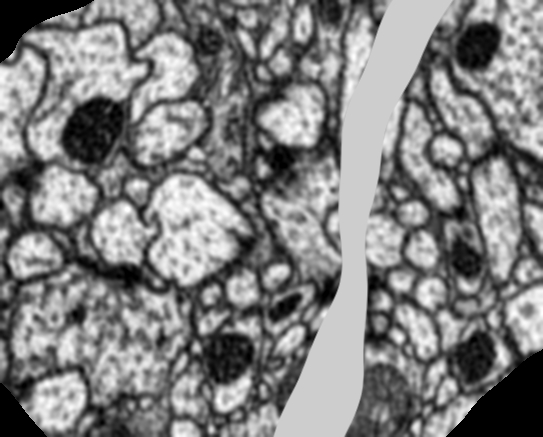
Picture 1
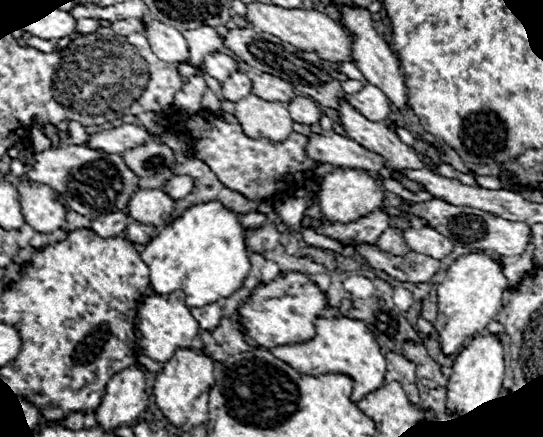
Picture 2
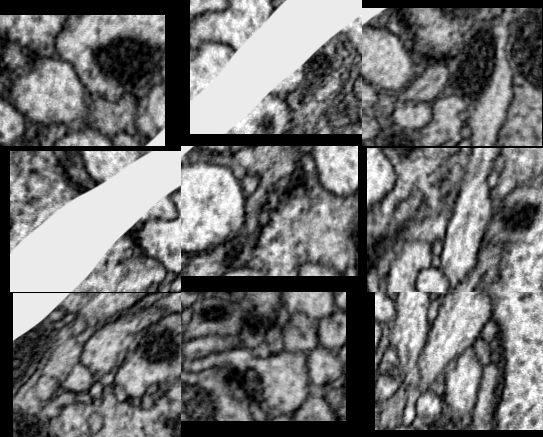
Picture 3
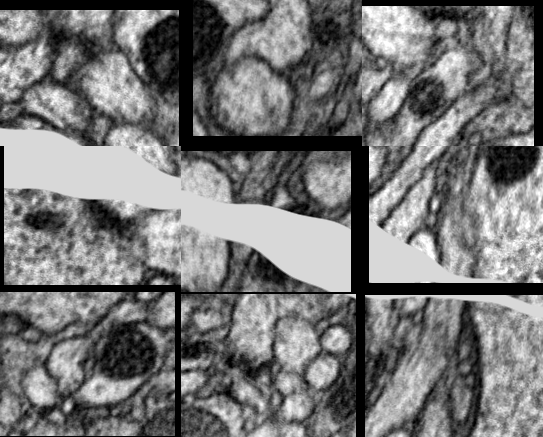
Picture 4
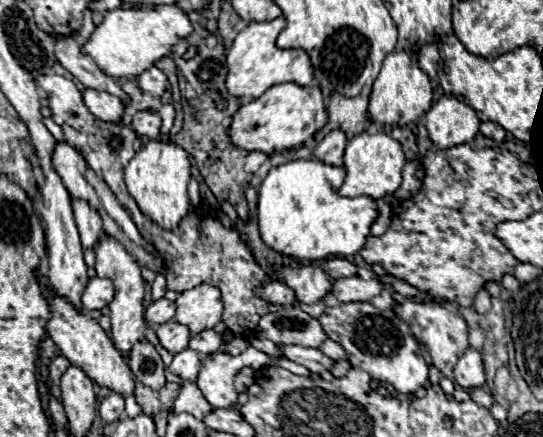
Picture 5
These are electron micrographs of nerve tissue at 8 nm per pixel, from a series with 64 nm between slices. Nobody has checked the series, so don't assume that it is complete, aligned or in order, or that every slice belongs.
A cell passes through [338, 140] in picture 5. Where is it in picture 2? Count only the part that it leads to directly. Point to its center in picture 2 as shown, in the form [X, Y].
[207, 316]

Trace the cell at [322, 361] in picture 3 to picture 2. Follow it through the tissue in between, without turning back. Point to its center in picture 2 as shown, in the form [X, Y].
[217, 66]

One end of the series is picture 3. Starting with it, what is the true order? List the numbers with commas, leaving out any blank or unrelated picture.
3, 5, 1, 4, 2

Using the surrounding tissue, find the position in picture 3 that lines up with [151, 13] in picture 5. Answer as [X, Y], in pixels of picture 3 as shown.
[364, 34]

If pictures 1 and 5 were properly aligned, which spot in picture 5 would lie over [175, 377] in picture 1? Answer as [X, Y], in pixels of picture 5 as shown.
[438, 307]

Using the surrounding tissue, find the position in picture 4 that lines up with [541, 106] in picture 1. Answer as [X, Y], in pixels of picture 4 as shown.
[523, 277]

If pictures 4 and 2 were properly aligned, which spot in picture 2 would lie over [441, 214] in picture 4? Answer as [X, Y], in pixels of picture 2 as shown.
[406, 125]

